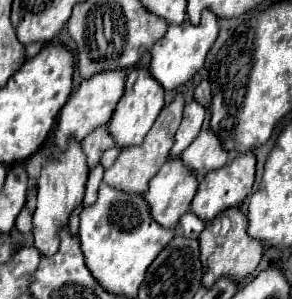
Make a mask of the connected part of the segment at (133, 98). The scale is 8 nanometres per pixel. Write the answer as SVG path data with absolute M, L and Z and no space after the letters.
M146 66L132 68L126 78L124 96L120 98L116 110L110 118L110 134L114 136L116 146L124 148L124 146L140 144L144 140L144 136L148 134L148 130L152 128L154 120L158 118L162 106L164 106L164 88L160 86L160 82L156 82L156 78L152 78L152 74Z

